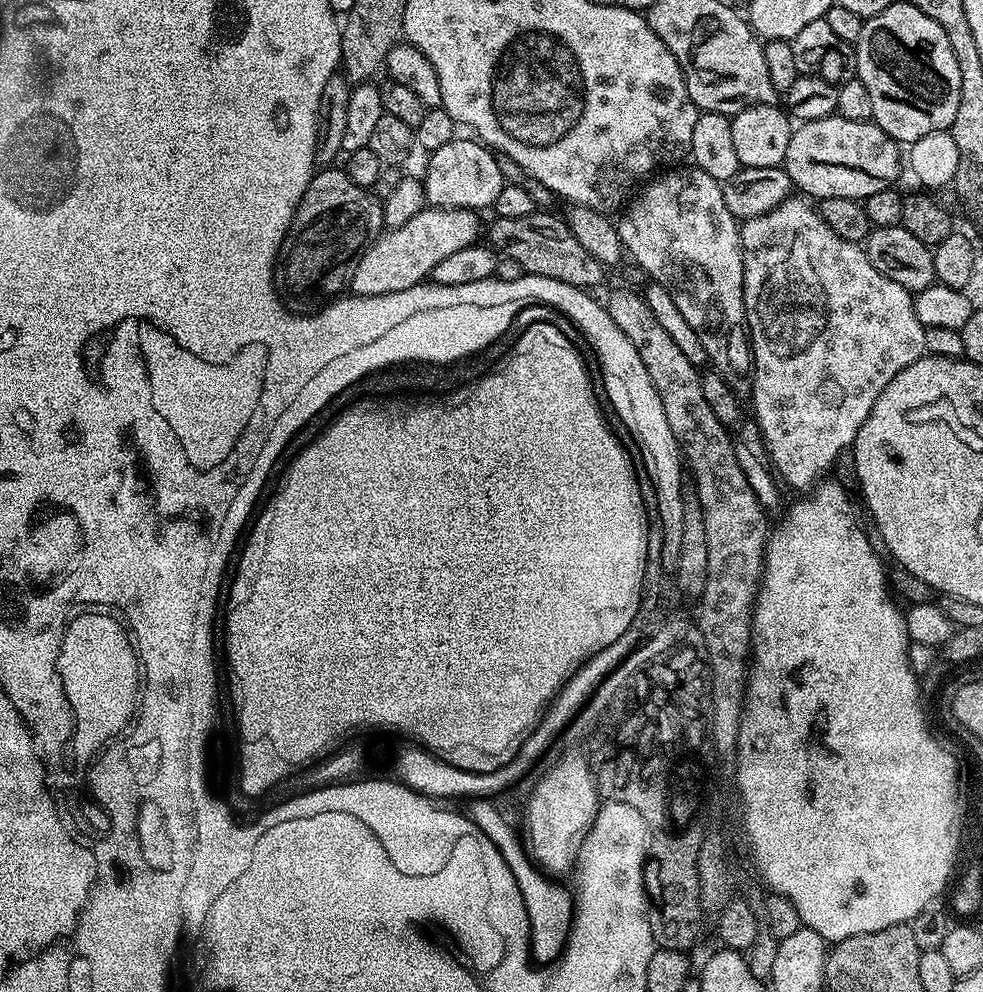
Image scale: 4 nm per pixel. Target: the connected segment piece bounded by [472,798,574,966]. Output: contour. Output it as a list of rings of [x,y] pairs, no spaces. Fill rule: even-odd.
[[[480,798],[473,804],[472,819],[486,834],[497,849],[499,849],[505,862],[510,866],[510,872],[522,890],[522,902],[526,902],[526,914],[530,918],[530,938],[532,939],[531,955],[542,966],[550,962],[555,963],[564,954],[568,947],[568,935],[572,932],[572,918],[574,915],[574,896],[560,884],[555,884],[555,879],[549,878],[543,871],[537,870],[528,862],[516,832],[504,821],[504,815],[491,801]]]

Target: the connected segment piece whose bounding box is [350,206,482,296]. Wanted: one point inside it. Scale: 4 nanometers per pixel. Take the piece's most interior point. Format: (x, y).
(401, 257)

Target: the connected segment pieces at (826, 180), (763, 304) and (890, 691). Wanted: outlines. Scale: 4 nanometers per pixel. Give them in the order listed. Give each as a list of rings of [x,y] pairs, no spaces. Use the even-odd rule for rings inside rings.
[[[833,114],[817,120],[805,120],[799,126],[793,127],[782,167],[792,179],[793,185],[799,191],[801,188],[805,192],[801,192],[805,197],[816,196],[817,201],[826,198],[850,198],[863,202],[868,196],[896,184],[895,180],[900,176],[900,164],[902,168],[901,145],[891,140],[874,122],[850,122],[850,118]]]
[[[790,198],[779,204],[774,210],[762,214],[758,218],[750,218],[740,224],[740,247],[744,249],[744,309],[748,319],[748,335],[752,345],[752,363],[754,379],[752,384],[752,404],[756,407],[756,420],[760,423],[760,432],[764,435],[764,444],[772,455],[770,464],[778,473],[779,479],[792,488],[808,488],[819,485],[824,476],[832,468],[832,463],[840,455],[847,453],[856,440],[862,422],[870,414],[878,394],[890,386],[890,382],[906,366],[925,355],[924,325],[916,317],[916,301],[913,293],[907,292],[898,282],[890,282],[886,274],[874,270],[867,251],[860,244],[846,242],[846,238],[838,238],[826,222],[822,222],[819,211],[812,208],[807,199]]]
[[[824,482],[819,485],[811,493],[813,494],[809,500],[800,500],[788,512],[788,518],[780,529],[771,533],[764,560],[764,579],[760,586],[760,594],[756,597],[754,611],[752,614],[752,623],[758,628],[758,674],[755,674],[756,688],[753,700],[750,702],[750,719],[744,720],[744,732],[742,734],[742,742],[747,745],[748,749],[740,755],[740,774],[736,778],[736,784],[740,787],[740,796],[746,802],[746,812],[752,818],[754,830],[756,834],[756,842],[754,846],[767,859],[764,859],[767,864],[763,865],[763,873],[767,881],[771,883],[782,896],[792,901],[800,915],[800,923],[803,927],[812,928],[826,942],[835,942],[845,940],[854,934],[866,934],[874,930],[882,930],[886,926],[894,926],[895,924],[907,924],[918,915],[930,901],[937,899],[941,895],[940,891],[943,888],[948,888],[950,881],[944,876],[944,864],[952,864],[952,854],[946,848],[952,848],[952,844],[942,836],[944,832],[938,828],[938,818],[942,818],[944,814],[950,812],[952,808],[952,760],[948,760],[944,756],[944,752],[940,752],[936,748],[936,744],[930,746],[908,746],[908,740],[916,740],[918,736],[922,736],[922,730],[926,726],[926,712],[921,709],[918,712],[914,711],[914,700],[918,697],[918,688],[913,686],[912,680],[909,677],[910,669],[908,666],[908,626],[902,612],[899,612],[897,605],[884,604],[884,599],[890,595],[889,585],[886,583],[886,568],[885,565],[880,565],[880,560],[876,557],[876,552],[872,549],[872,544],[868,541],[866,533],[860,529],[860,524],[856,521],[856,516],[852,513],[852,504],[848,501],[848,492],[840,484],[828,484]]]

